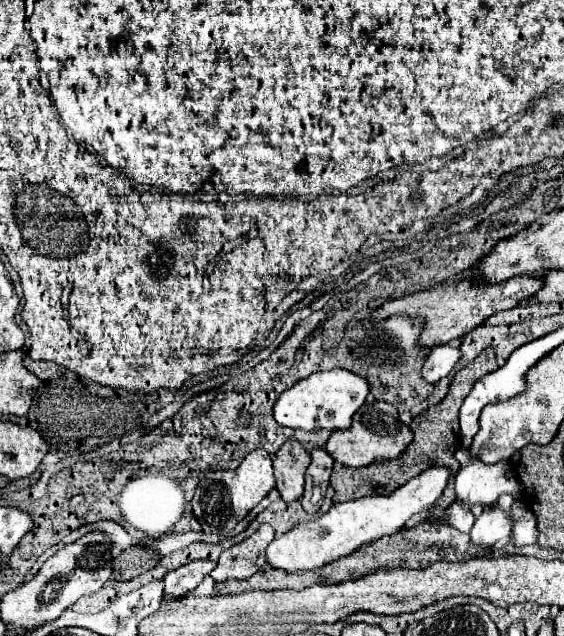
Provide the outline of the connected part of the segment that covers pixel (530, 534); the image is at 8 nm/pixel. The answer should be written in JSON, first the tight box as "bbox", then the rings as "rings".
{"bbox":[499,494,537,546],"rings":[[[509,494],[499,496],[499,506],[509,510],[511,516],[515,518],[515,526],[513,526],[513,534],[511,534],[511,542],[517,546],[527,546],[527,544],[535,544],[537,542],[537,524],[535,524],[535,514],[529,510],[529,506],[521,504],[519,500],[515,500]]]}

